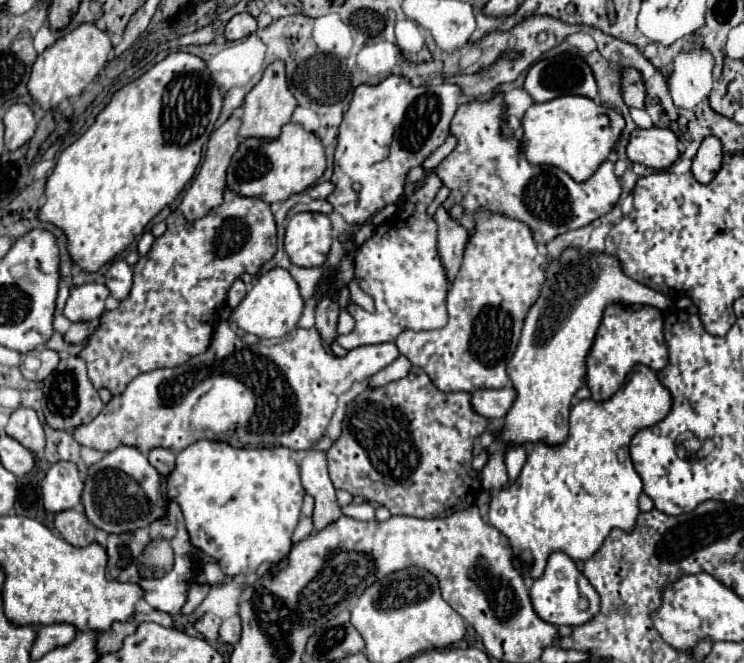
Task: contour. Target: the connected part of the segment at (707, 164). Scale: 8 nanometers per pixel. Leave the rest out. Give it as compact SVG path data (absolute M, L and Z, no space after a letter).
M708 136L702 140L692 160L692 174L700 184L710 184L720 166L722 166L722 144L718 138Z

